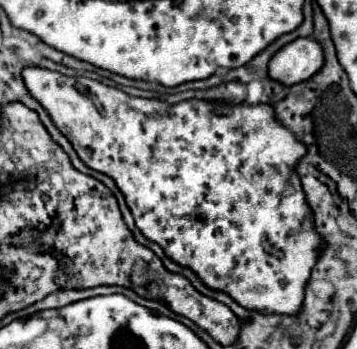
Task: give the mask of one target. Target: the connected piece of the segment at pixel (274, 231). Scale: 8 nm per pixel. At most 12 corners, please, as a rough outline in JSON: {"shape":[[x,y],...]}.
{"shape":[[23,67],[139,231],[297,315],[325,241],[271,105]]}

